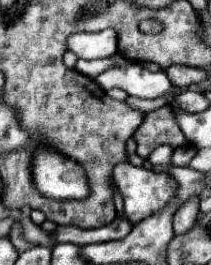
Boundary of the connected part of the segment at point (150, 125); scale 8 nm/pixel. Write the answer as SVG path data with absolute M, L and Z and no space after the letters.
M167 106L145 114L143 124L137 128L133 138L137 140L137 154L141 158L147 158L161 144L169 144L173 148L189 144Z

